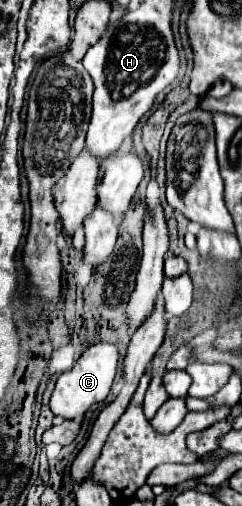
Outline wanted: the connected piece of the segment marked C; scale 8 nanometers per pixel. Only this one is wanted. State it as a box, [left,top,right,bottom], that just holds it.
[50,343,118,419]

